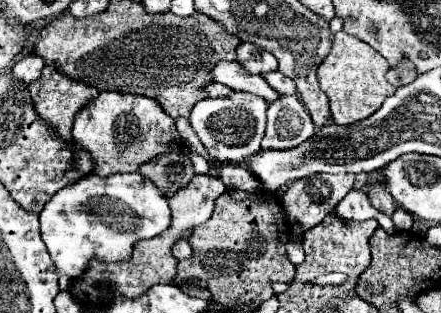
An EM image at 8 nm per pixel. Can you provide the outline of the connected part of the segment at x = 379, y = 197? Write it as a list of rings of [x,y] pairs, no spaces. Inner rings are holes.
[[[371,186],[367,190],[367,196],[379,212],[383,212],[387,216],[391,216],[395,212],[395,200],[391,198],[391,194],[387,194],[387,190],[383,190],[383,186]]]

